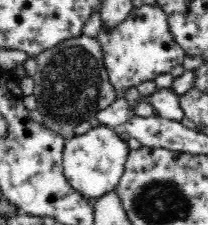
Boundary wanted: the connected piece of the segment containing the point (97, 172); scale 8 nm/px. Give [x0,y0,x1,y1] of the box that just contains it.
[62,124,130,200]

